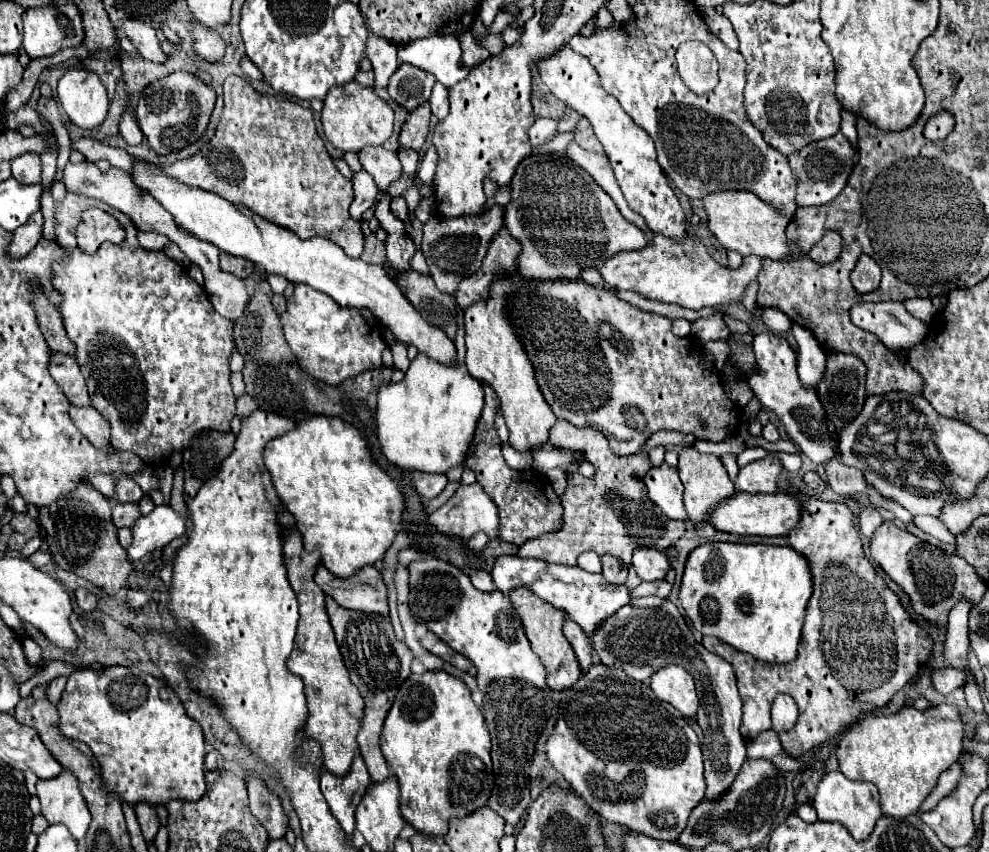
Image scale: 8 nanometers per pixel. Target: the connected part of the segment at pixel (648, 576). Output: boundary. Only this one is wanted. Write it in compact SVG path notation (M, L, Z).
M637 548L633 552L631 564L633 564L635 572L641 576L641 580L645 580L645 582L663 580L671 568L667 556L655 548Z

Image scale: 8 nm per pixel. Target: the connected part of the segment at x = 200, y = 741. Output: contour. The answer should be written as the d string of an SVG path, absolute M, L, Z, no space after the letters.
M109 666L103 670L77 668L63 690L57 704L59 728L63 736L85 742L101 768L101 780L107 792L115 792L123 802L137 804L165 804L169 800L195 802L205 794L205 738L201 726L185 714L175 690L159 678L141 672L137 666Z

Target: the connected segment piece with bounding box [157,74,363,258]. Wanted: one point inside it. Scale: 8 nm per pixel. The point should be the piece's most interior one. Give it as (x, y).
(266, 153)

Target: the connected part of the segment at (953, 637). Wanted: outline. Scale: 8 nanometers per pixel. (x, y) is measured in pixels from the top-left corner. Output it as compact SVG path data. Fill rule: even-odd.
M959 600L951 612L949 612L949 624L947 624L947 642L945 642L945 656L951 662L951 666L963 670L965 664L969 664L969 626L967 626L967 614L971 610L971 600Z

